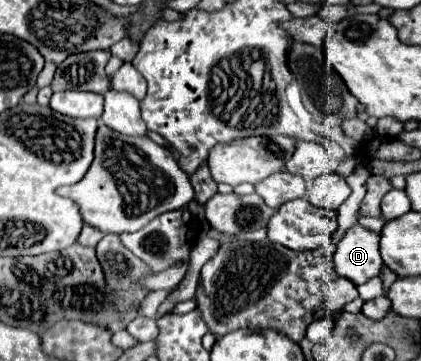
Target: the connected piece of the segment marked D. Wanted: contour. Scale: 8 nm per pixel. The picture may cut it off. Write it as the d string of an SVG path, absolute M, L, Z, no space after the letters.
M355 224L343 234L331 260L339 276L349 278L353 284L363 284L377 276L383 266L379 256L379 236L365 230L361 224Z

